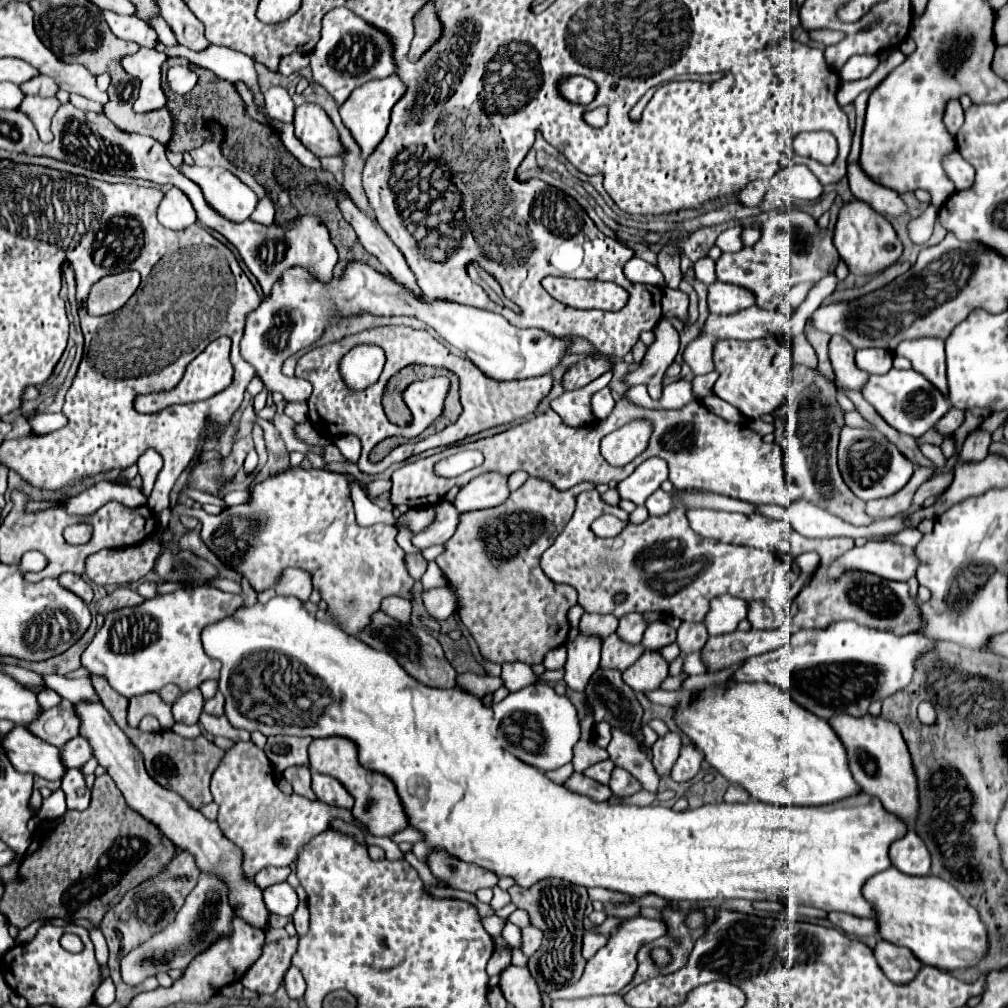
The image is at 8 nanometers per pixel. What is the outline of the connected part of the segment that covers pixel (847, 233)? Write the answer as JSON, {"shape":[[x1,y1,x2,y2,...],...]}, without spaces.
{"shape":[[860,200,846,202,838,212,838,222,834,228,834,246,840,258,848,264,854,274,874,274,882,268,888,268,902,254,902,244,892,228,892,224,880,216,872,206]]}

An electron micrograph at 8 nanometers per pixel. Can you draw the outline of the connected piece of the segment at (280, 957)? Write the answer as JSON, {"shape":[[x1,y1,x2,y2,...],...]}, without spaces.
{"shape":[[284,938,264,944,258,960,244,972,240,982,256,994,274,994,280,986,286,970,290,968,292,954,296,952,298,938]]}

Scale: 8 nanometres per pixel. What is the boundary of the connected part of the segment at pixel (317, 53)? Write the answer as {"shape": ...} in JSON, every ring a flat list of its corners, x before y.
{"shape":[[334,8,324,16,320,40,310,54,310,68,314,80,336,100,338,106,348,100,354,88,396,72,388,38,348,8]]}

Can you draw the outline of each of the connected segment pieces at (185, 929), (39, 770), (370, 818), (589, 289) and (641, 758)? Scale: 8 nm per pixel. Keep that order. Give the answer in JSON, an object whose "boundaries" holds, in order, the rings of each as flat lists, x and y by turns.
{"boundaries":[[[200,872,196,888,188,894,184,906,178,910,176,920,170,926,166,926,162,932,154,934,152,938,130,950,120,960,122,980,128,986,138,986,146,978,156,976,158,972,170,972,170,970,184,972,192,958,196,958,200,952,212,946,218,938,232,934,234,916,236,916,234,908,228,902,228,886,218,876]],[[14,726,2,738,4,752,18,772,30,772,44,780,60,780,66,768,60,762,60,748,40,742,24,726]],[[346,738,312,740,308,754,310,754,310,766,314,772,328,774,328,776,340,780,342,786,356,798,356,804,352,808,352,818,358,820,366,828,368,834,392,836,408,826,408,816,402,812,396,788,392,786,392,782,386,776,372,772,372,770,366,770,358,764,356,746,352,742,348,742]],[[546,276,542,280,542,286,554,300,572,308,622,310,628,302,628,292,612,282,568,280,568,278]],[[612,728,612,742,608,744,610,760,634,774,634,778,644,786,644,790,656,790,658,778,656,772,652,772,652,762,648,754,640,748,638,738,634,738,630,732]]]}

